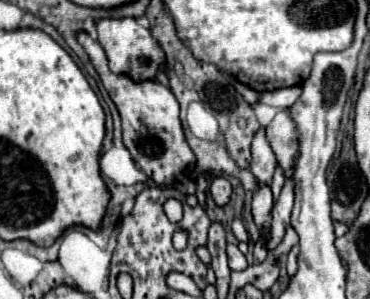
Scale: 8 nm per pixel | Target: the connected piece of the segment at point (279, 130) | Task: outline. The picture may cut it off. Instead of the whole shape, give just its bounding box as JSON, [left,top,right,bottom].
[266,111,298,179]

